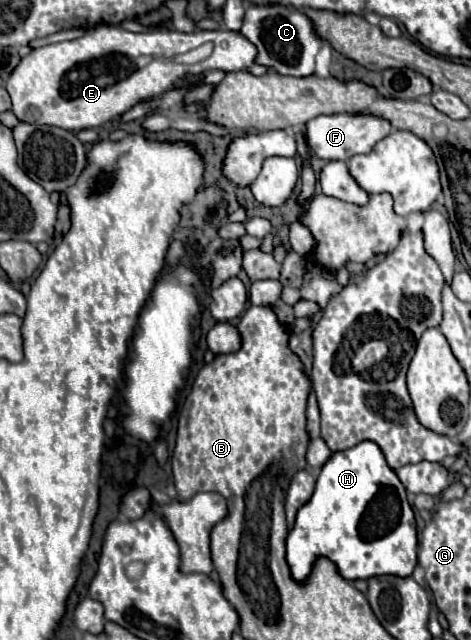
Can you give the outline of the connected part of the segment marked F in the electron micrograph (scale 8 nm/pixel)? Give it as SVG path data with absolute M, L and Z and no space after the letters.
M336 113L336 115L318 115L314 119L310 119L304 125L304 135L306 135L306 143L312 151L314 157L324 159L324 161L348 161L352 155L358 153L370 153L372 147L384 139L386 135L390 135L392 127L390 123L386 123L386 119L382 117L374 117L374 115L350 115L350 113Z

